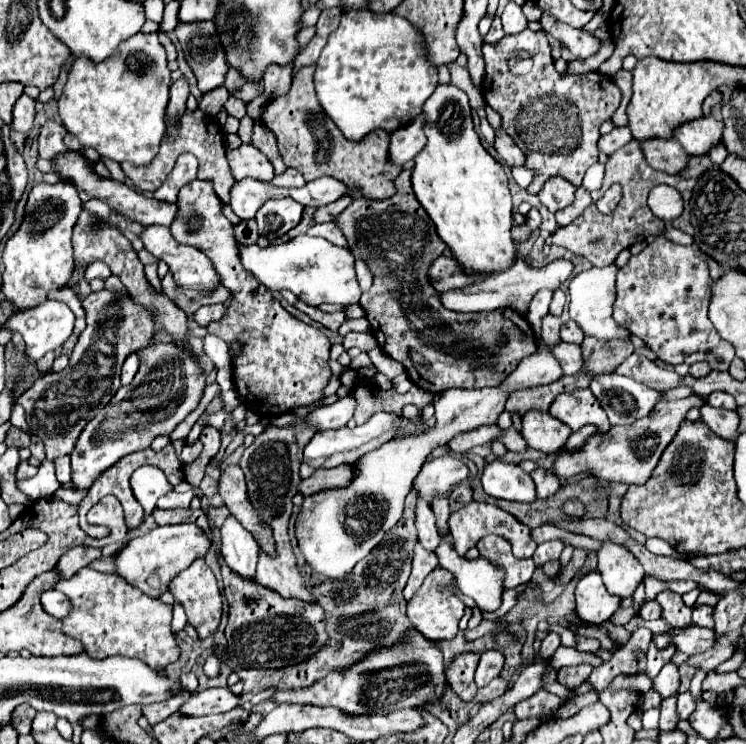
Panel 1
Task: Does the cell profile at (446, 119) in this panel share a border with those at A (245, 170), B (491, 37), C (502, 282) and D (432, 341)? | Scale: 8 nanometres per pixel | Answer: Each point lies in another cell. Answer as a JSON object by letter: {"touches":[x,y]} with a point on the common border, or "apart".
{"A":"apart","B":"apart","C":{"touches":[504,270]},"D":{"touches":[426,211]}}

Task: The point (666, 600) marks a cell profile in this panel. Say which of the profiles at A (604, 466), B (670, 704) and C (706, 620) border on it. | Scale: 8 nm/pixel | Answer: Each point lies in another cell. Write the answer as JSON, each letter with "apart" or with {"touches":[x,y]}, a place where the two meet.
{"A":"apart","B":"apart","C":{"touches":[691,616]}}

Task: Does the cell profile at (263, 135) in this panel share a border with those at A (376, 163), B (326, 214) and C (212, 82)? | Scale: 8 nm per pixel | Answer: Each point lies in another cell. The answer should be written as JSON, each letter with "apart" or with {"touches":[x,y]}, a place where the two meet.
{"A":{"touches":[276,142]},"B":"apart","C":"apart"}

